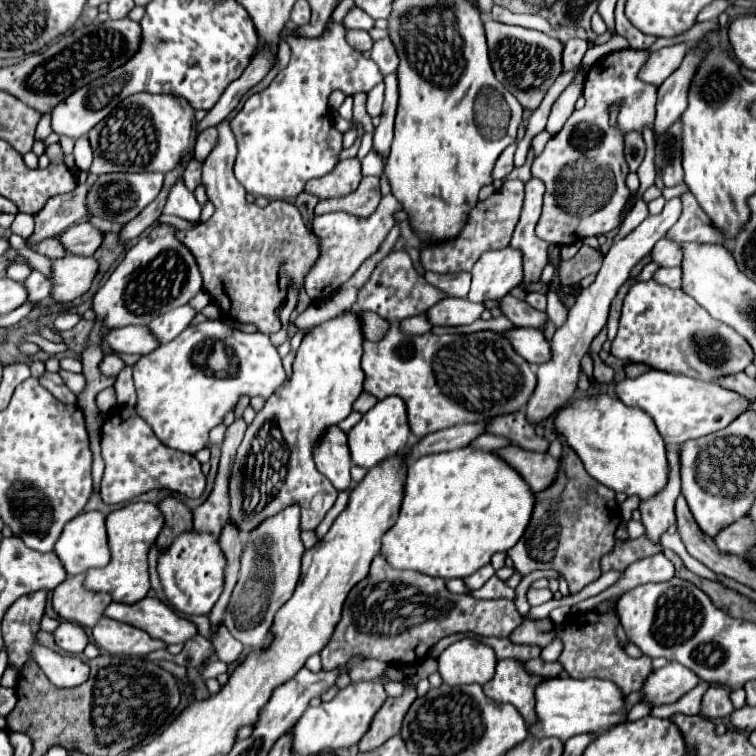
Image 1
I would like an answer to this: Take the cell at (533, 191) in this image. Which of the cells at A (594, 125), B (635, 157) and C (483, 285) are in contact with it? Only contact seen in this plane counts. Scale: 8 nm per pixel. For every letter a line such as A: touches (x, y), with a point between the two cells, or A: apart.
A: touches (540, 211)
B: apart
C: touches (522, 261)

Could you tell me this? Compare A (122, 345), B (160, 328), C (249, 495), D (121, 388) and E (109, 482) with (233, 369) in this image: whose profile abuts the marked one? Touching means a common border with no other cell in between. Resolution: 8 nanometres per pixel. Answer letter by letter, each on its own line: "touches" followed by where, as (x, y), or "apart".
A: touches (150, 351)
B: touches (175, 336)
C: touches (275, 391)
D: touches (134, 385)
E: touches (157, 436)

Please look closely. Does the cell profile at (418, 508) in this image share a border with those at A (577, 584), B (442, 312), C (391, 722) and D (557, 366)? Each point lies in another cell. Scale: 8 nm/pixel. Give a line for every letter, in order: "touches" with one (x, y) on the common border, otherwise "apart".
A: touches (527, 524)
B: apart
C: apart
D: apart

